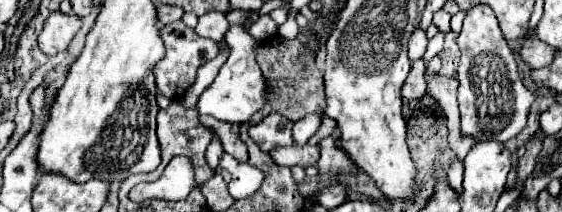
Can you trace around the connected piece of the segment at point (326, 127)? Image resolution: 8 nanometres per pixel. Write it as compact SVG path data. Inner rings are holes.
M323 115L321 117L321 125L319 125L319 129L317 129L317 133L307 141L309 145L317 145L323 137L327 137L327 135L331 135L333 133L333 129L337 127L337 123L331 119L331 117L327 117L327 115Z

